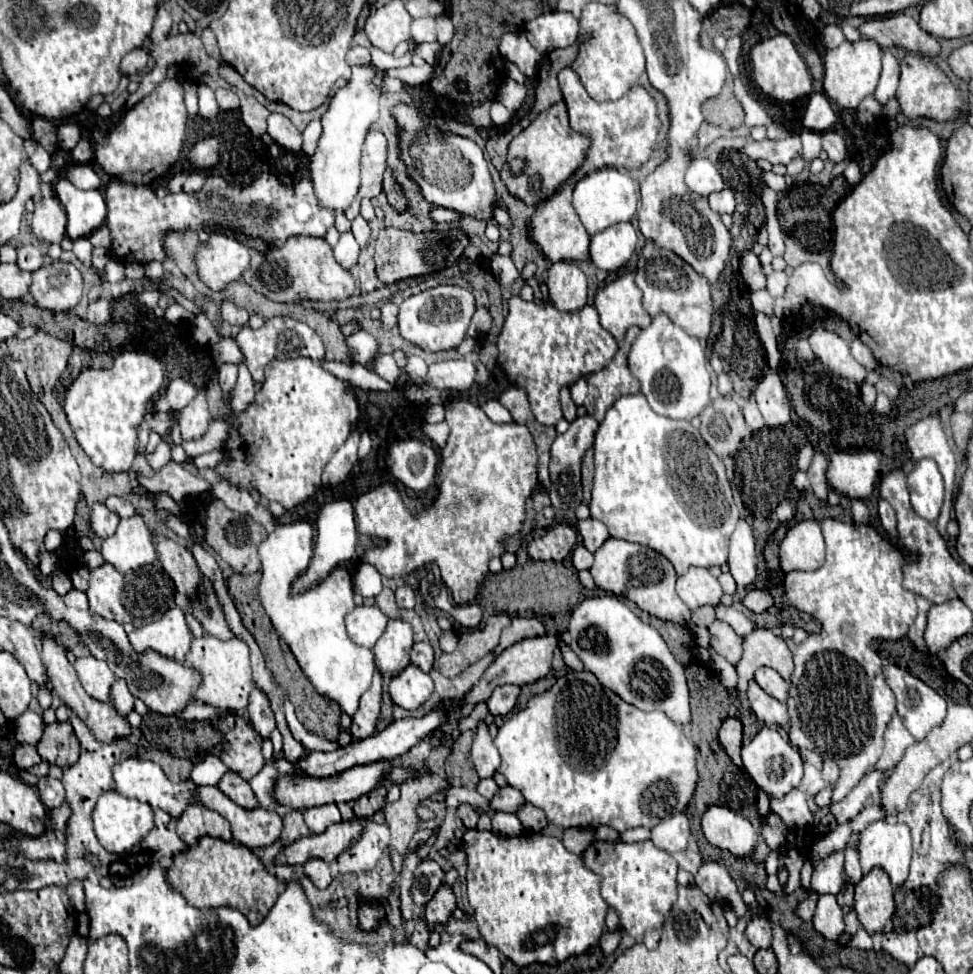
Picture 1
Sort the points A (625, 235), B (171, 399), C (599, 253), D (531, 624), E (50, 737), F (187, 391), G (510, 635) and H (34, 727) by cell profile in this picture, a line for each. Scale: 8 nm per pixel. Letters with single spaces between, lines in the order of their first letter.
A C
B F
D G
E
H

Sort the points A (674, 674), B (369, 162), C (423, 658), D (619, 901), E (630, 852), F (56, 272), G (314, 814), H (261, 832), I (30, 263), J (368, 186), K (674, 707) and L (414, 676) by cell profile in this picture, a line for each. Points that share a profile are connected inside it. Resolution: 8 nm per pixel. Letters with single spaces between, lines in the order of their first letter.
A K
B J
C
D E
F
G
H
I
L

